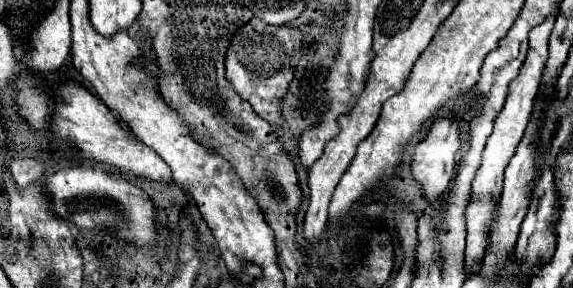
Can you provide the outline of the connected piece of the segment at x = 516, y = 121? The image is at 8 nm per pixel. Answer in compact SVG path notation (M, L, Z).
M555 16L551 18L551 20L547 20L547 22L543 22L543 24L539 24L539 28L535 28L535 32L531 32L531 52L527 54L527 60L523 62L523 66L521 66L521 70L519 70L519 76L509 84L509 94L507 94L507 98L505 98L505 106L503 106L503 110L497 114L497 118L495 118L495 128L493 128L493 134L487 138L487 146L485 146L485 150L483 150L483 160L481 160L481 168L477 170L477 174L475 174L475 180L473 180L473 186L471 186L471 196L469 196L469 202L467 202L467 208L465 208L465 224L467 224L467 248L465 248L465 266L467 268L471 268L471 266L477 266L479 262L481 262L481 258L483 258L483 252L485 252L485 246L487 246L487 240L489 240L489 224L491 224L491 220L493 220L493 212L495 212L495 200L499 198L499 194L501 194L501 188L503 188L503 172L505 172L505 168L507 168L507 164L509 164L509 160L511 160L511 156L515 154L515 148L517 148L517 144L521 142L521 138L523 138L523 134L525 134L525 128L527 128L527 124L529 124L529 118L531 118L531 112L533 112L533 100L535 100L535 92L537 92L537 88L539 88L539 76L541 76L541 72L543 72L543 64L547 62L547 40L549 40L549 34L551 34L551 28L553 28L553 20L555 20Z

